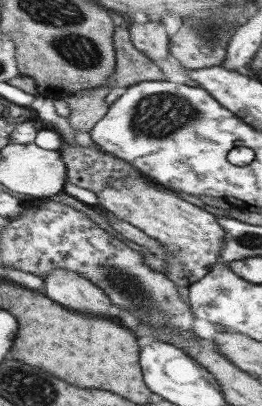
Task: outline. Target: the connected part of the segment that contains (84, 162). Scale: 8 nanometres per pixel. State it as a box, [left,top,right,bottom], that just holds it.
[60,144,225,287]

